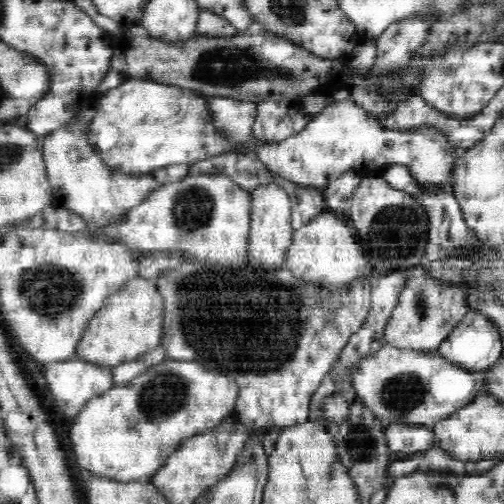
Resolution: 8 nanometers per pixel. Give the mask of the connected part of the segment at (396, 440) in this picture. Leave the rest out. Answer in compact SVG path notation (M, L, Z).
M413 423L388 424L384 434L390 449L390 460L404 460L416 452L430 450L435 438L432 430L428 426Z

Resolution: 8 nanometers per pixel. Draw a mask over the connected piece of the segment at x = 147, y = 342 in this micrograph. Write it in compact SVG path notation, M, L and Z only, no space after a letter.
M140 276L130 279L121 290L115 291L115 294L107 299L106 305L100 311L96 311L94 318L87 324L87 328L83 331L82 338L78 342L75 353L78 354L77 359L108 367L139 360L149 351L155 350L161 345L163 310L163 299L159 294L155 280Z

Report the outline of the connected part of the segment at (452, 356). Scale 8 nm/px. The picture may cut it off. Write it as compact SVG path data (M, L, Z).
M469 309L458 327L454 327L454 330L447 335L446 340L440 344L437 352L443 358L446 358L447 362L454 363L454 366L461 366L466 370L480 372L498 362L503 352L503 345L501 344L498 328L494 323L486 318L484 314Z

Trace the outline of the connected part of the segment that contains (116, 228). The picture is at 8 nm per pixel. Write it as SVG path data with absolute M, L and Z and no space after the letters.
M200 174L200 176L186 176L178 182L168 183L160 185L156 190L153 190L148 197L145 198L136 208L130 210L129 214L126 214L125 220L122 222L116 222L112 224L110 228L102 230L102 232L91 232L91 230L84 230L84 233L92 233L94 238L102 238L109 242L122 242L133 250L134 253L142 254L148 253L149 250L180 250L180 254L184 258L193 258L195 261L202 262L202 260L212 260L212 262L220 262L220 264L234 264L234 262L244 262L246 256L248 256L248 243L249 243L249 232L250 232L250 209L252 204L252 194L249 191L242 190L242 187L233 181L229 175L226 174Z

